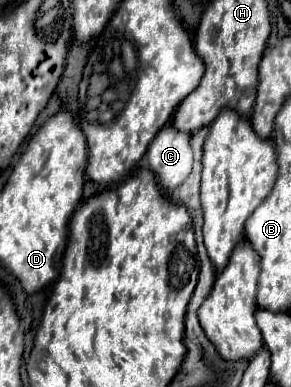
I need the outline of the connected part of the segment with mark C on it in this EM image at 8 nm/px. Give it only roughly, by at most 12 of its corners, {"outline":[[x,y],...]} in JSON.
{"outline":[[165,125],[147,149],[165,191],[191,173],[191,135]]}

